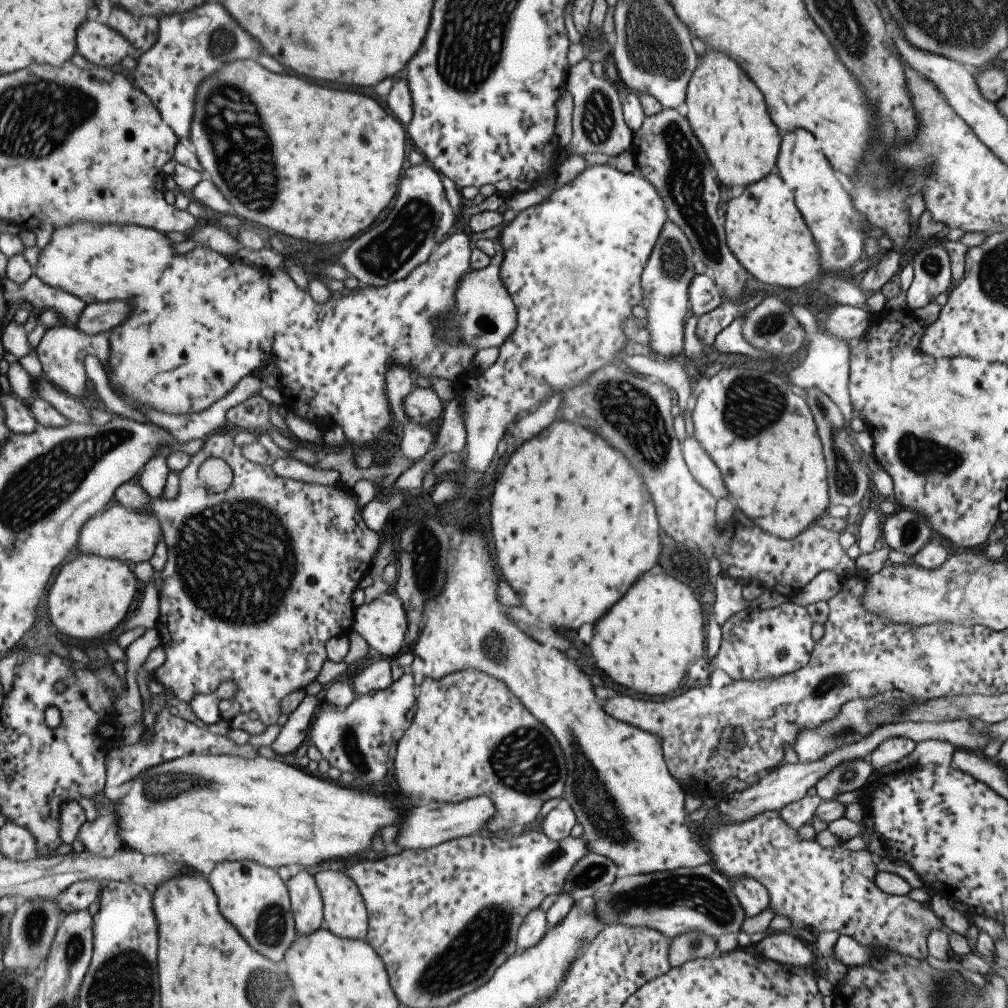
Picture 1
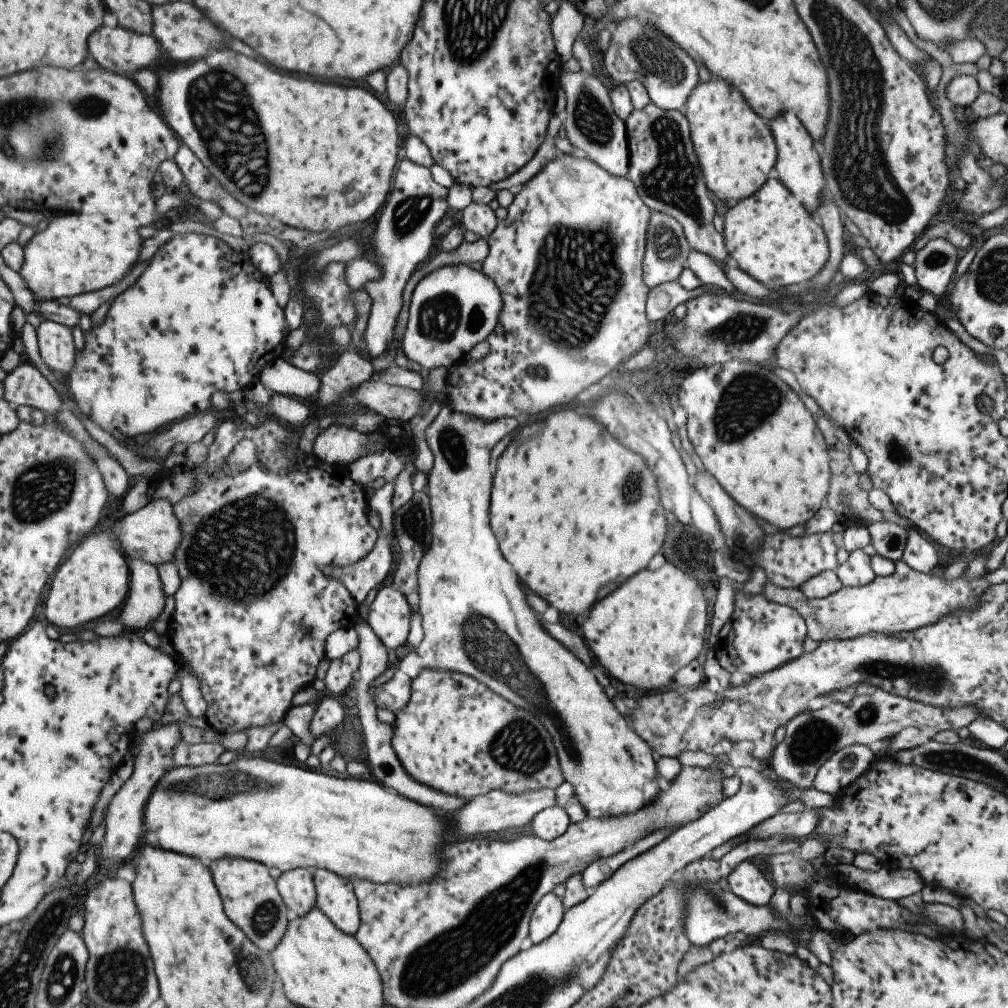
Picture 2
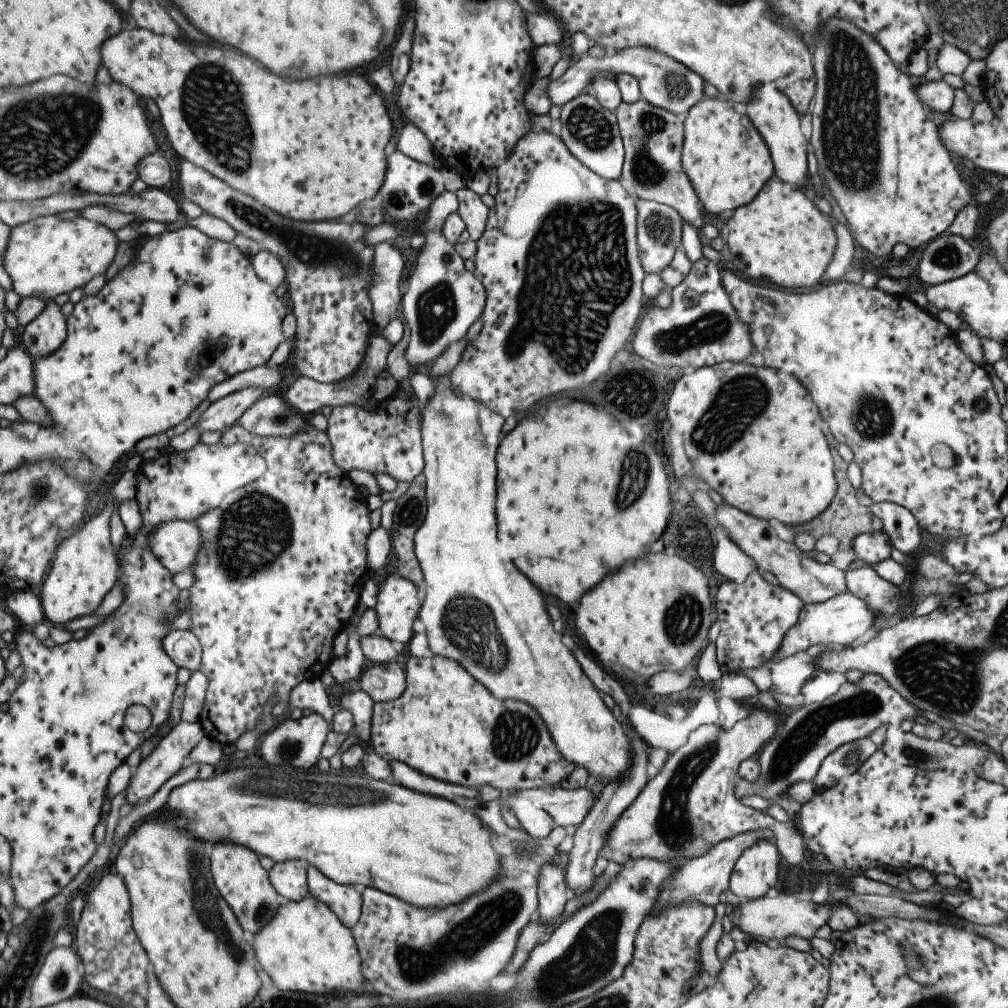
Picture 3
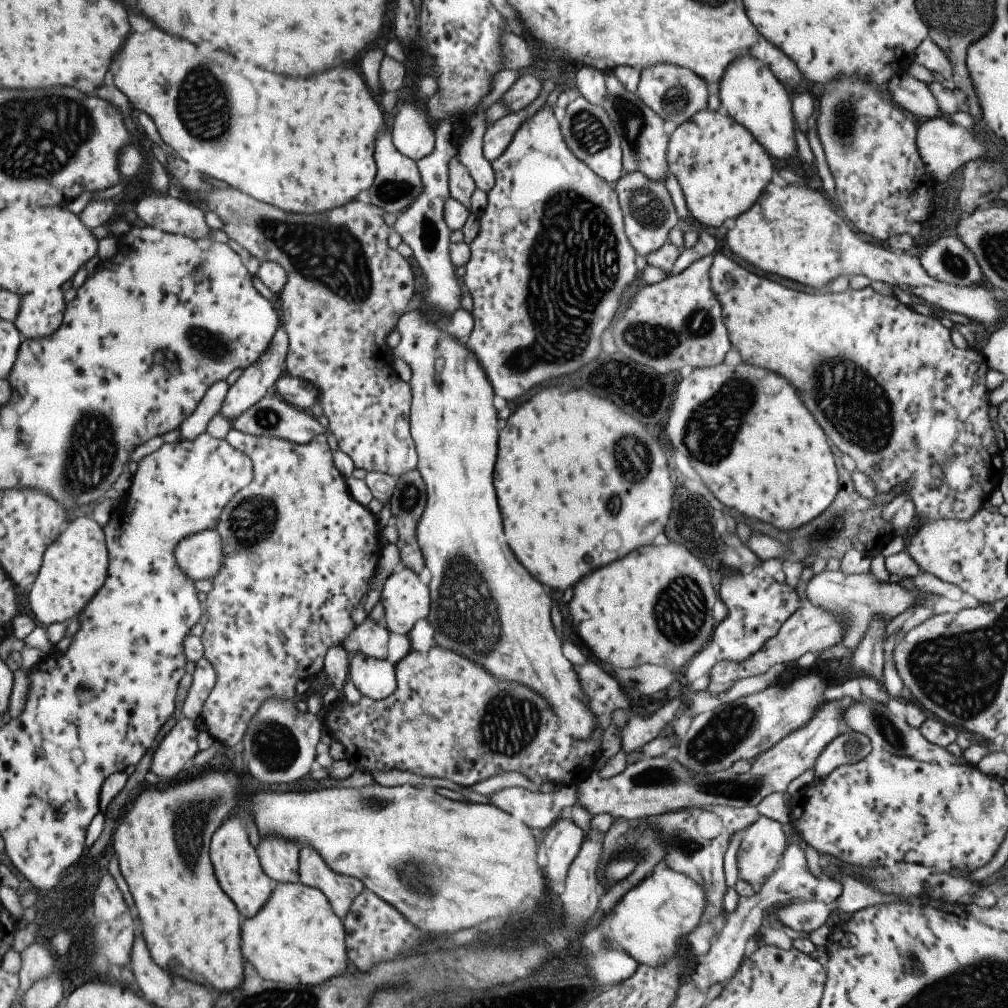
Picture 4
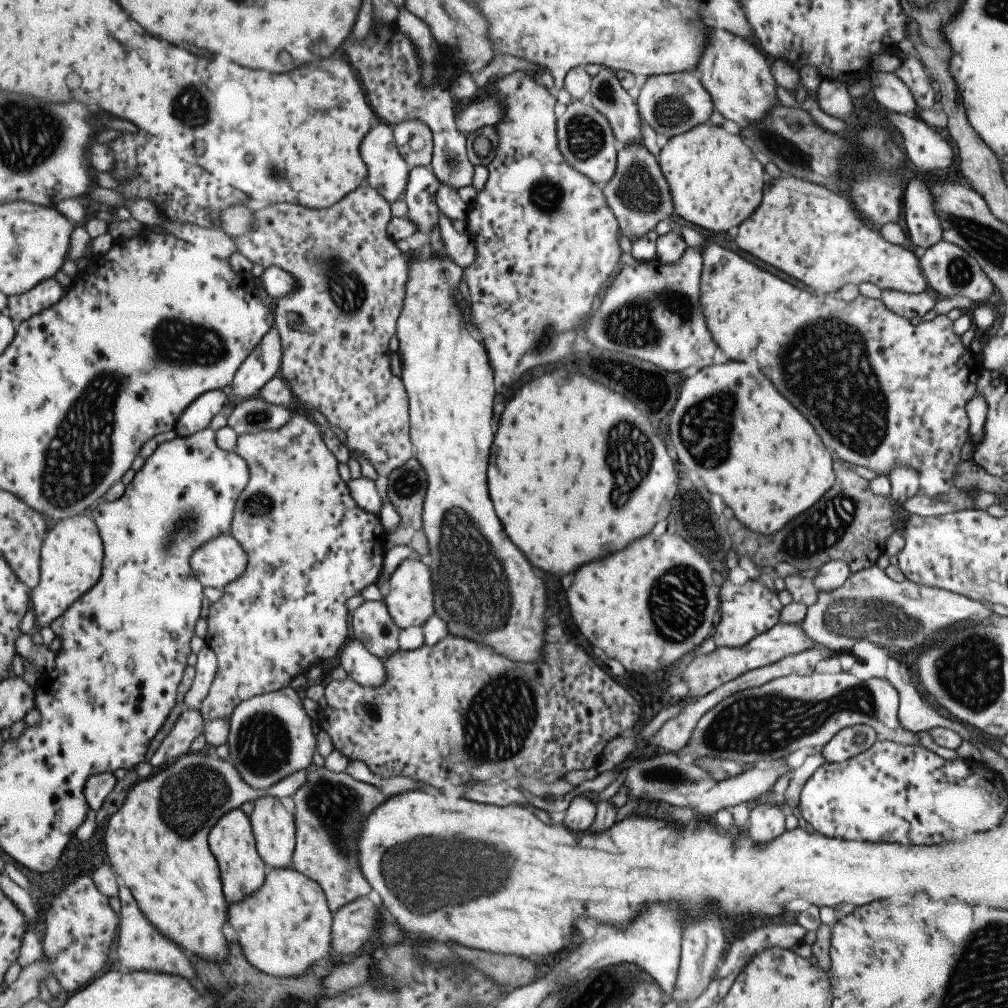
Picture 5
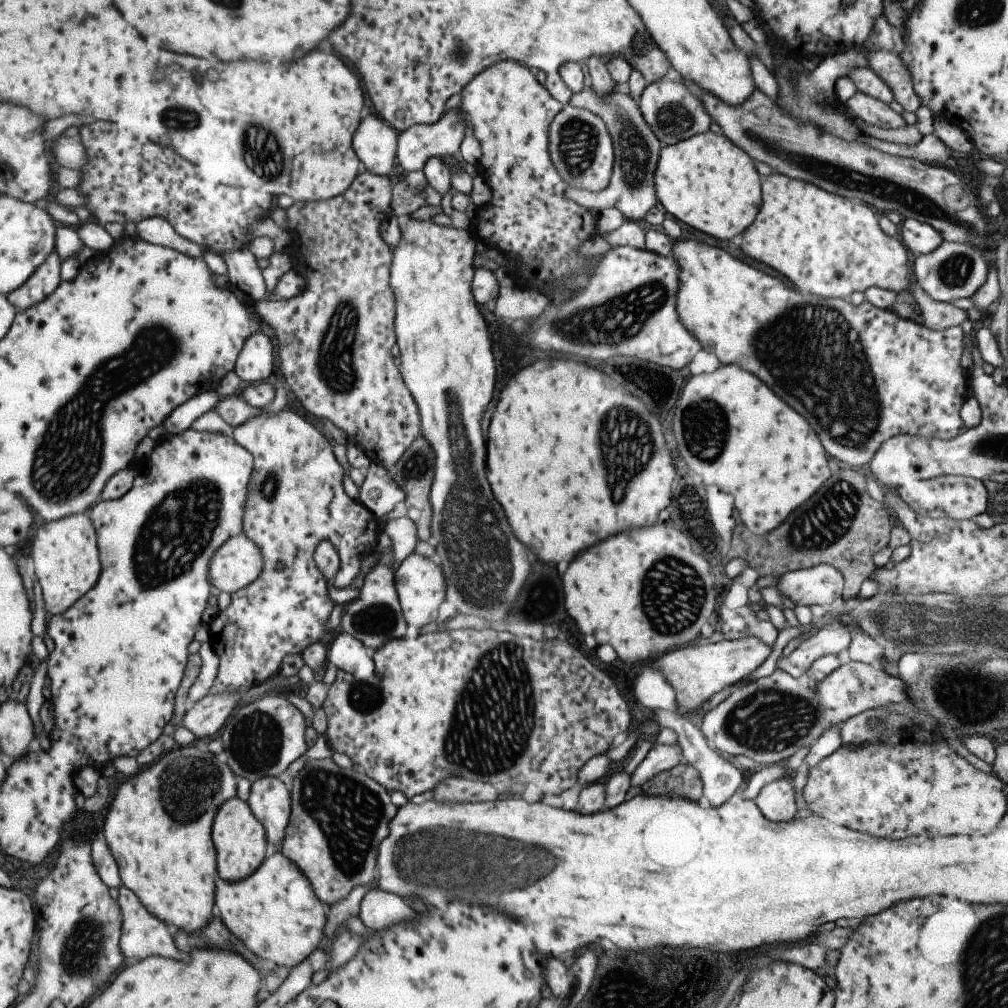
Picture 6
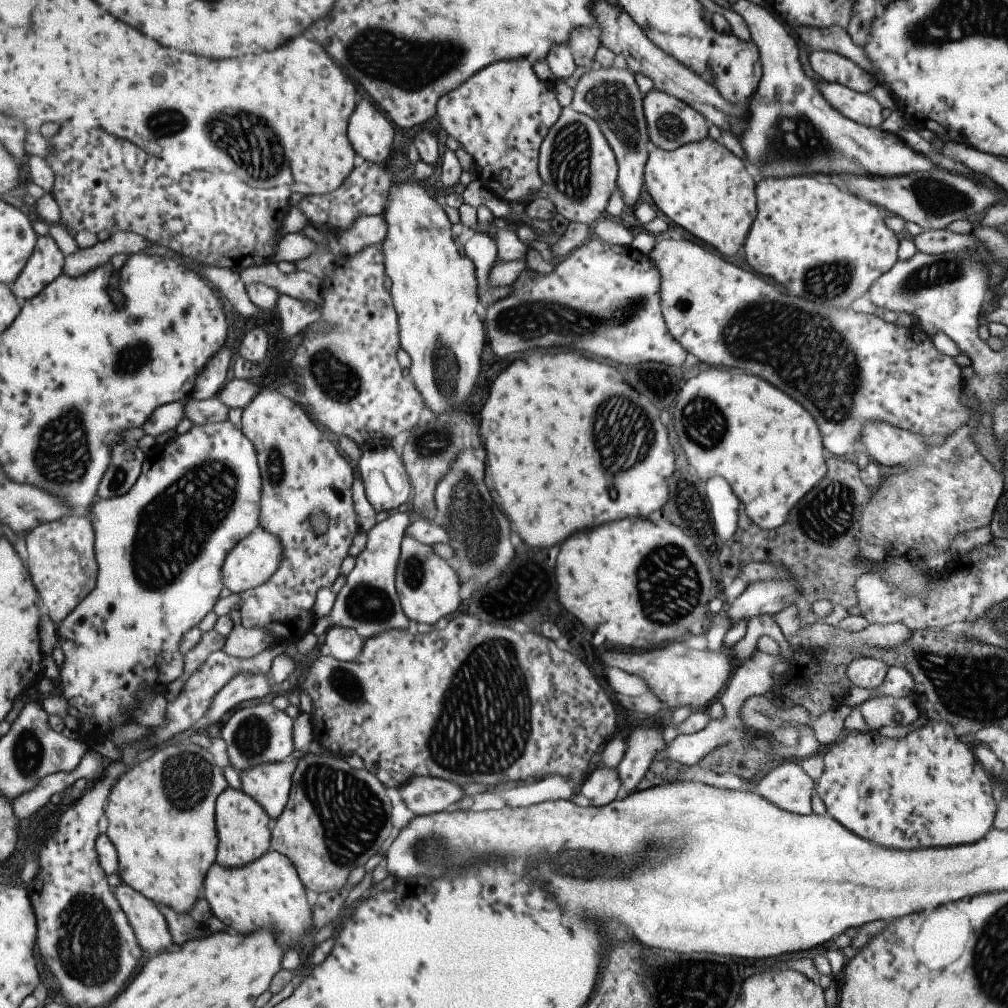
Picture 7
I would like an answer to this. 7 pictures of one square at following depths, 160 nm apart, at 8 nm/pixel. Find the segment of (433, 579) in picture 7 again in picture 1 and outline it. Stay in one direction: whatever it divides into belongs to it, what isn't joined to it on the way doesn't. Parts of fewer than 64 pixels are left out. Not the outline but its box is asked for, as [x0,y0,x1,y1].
[351,589,406,658]

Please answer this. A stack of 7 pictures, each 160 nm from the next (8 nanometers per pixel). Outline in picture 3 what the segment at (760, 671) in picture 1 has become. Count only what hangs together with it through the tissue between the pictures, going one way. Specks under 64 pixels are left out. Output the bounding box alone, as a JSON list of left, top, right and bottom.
[712,571,804,673]

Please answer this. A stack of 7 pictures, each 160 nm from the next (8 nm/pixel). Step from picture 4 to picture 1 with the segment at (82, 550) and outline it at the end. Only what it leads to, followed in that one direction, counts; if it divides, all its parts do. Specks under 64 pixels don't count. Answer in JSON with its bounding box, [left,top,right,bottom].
[45,554,135,644]

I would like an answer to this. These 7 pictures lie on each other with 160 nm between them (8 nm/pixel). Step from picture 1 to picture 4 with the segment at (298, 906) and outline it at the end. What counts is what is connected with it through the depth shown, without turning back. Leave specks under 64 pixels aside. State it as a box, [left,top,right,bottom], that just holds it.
[256,836,299,884]

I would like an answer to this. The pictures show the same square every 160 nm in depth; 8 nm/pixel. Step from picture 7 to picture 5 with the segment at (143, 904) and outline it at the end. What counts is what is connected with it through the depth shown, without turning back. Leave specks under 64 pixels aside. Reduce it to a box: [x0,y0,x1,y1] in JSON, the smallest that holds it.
[115,885,195,984]

